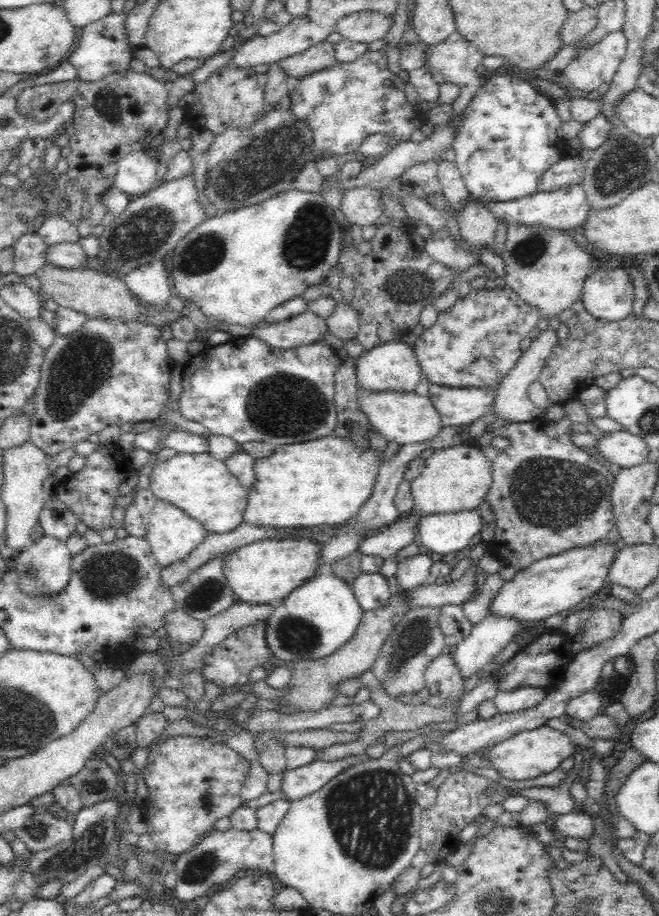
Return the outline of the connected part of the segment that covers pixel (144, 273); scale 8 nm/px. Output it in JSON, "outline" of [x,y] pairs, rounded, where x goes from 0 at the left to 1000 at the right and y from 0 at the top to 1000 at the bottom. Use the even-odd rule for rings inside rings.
{"outline":[[[246,283],[209,290],[185,306],[211,330],[237,336],[255,334],[255,323],[266,321],[258,313]]]}

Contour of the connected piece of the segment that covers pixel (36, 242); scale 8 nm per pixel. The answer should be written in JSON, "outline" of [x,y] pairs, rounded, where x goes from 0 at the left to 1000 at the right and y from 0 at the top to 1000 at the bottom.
{"outline":[[[42,251],[20,266],[21,298],[30,302],[55,299],[70,288],[71,269],[55,251]]]}

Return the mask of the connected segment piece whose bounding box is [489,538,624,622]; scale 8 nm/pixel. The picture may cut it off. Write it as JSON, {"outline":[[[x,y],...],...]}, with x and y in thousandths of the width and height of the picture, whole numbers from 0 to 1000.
{"outline":[[[920,588],[901,592],[898,596],[877,596],[877,598],[865,598],[850,605],[841,605],[829,609],[810,612],[795,622],[785,623],[775,633],[765,634],[759,641],[756,648],[747,654],[742,662],[742,670],[751,670],[756,674],[780,675],[786,678],[825,678],[835,671],[850,669],[854,666],[869,664],[886,653],[898,651],[907,646],[917,634],[923,633],[920,628],[929,618],[929,612],[935,609],[935,604],[947,596],[945,592],[935,590],[933,595],[923,595]]]}

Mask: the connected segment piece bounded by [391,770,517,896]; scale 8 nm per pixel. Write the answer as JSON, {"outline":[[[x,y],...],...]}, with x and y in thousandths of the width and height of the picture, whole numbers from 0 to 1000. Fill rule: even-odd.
{"outline":[[[701,841],[701,843],[689,843],[683,845],[674,856],[663,860],[663,870],[660,878],[651,883],[643,883],[640,886],[637,912],[637,928],[631,934],[625,937],[621,948],[628,950],[628,954],[619,954],[618,948],[613,954],[605,954],[593,968],[599,974],[599,978],[608,976],[619,976],[628,973],[634,967],[637,957],[637,950],[645,943],[665,943],[675,939],[675,937],[689,930],[698,921],[695,910],[710,900],[713,900],[724,891],[731,889],[731,885],[741,878],[762,877],[774,868],[783,867],[780,861],[771,861],[756,854],[744,853],[737,848],[725,847]],[[737,860],[750,860],[748,868],[734,868]]]}

